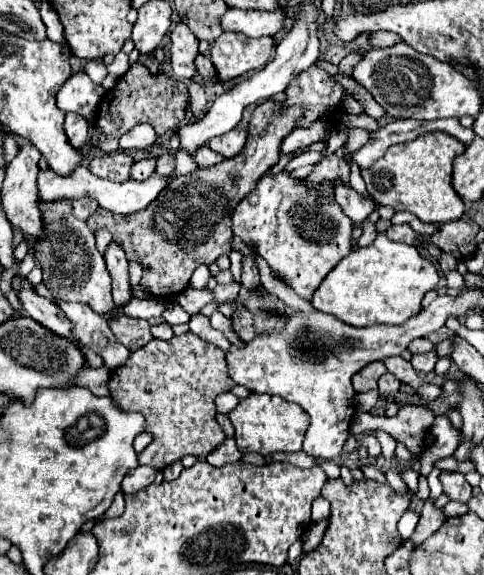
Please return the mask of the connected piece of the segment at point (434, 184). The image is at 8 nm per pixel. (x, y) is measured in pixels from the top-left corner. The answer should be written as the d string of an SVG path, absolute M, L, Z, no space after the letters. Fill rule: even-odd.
M429 131L413 141L393 145L375 167L363 169L369 195L379 205L391 205L395 211L409 211L423 223L455 221L465 213L465 203L453 189L453 159L465 151L465 145L443 131Z

